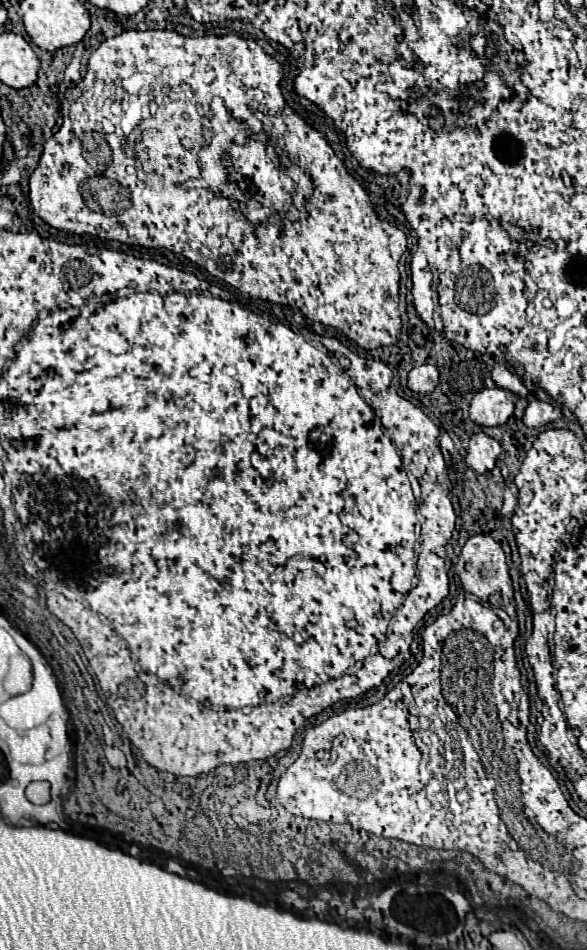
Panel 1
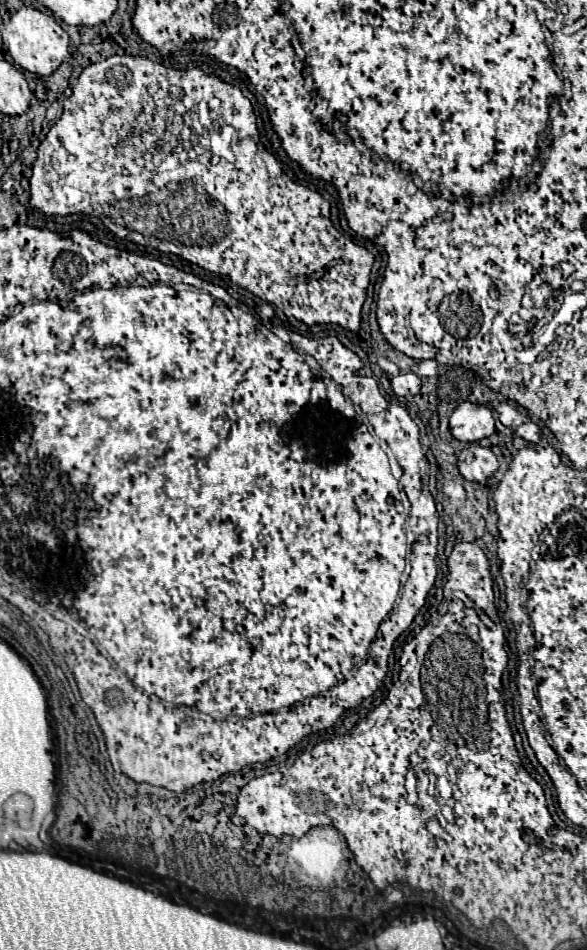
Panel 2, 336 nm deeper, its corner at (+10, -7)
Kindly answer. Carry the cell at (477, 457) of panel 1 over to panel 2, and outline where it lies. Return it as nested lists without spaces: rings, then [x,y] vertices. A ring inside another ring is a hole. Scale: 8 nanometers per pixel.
[[[472,443],[458,453],[458,469],[466,481],[482,483],[498,469],[498,459],[488,447]]]

